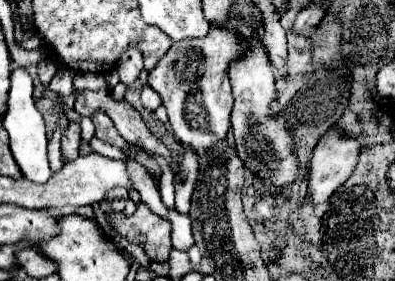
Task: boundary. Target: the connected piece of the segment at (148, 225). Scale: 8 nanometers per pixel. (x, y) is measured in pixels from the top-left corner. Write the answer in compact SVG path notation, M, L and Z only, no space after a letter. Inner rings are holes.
M140 201L134 215L124 215L122 211L110 211L108 213L110 227L130 243L138 243L144 247L144 253L152 261L168 261L168 253L174 249L170 241L172 223ZM144 235L144 241L138 241L138 237Z

